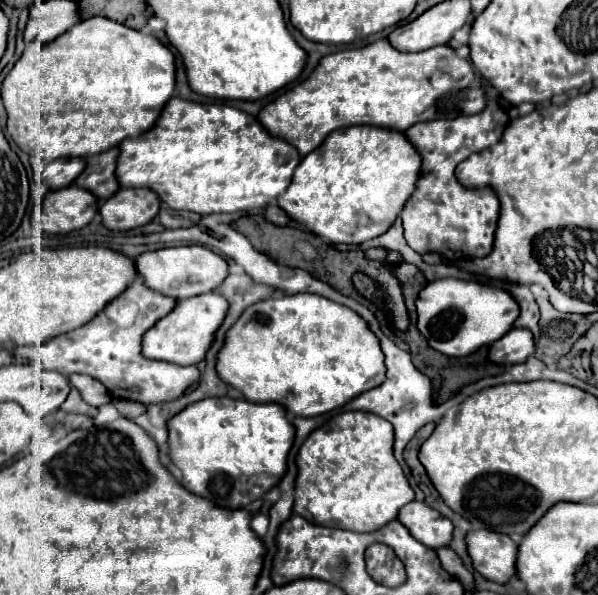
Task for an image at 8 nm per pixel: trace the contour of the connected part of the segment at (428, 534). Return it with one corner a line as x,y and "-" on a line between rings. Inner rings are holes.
408,503
400,509
398,521
408,527
412,537
416,537
420,543
432,549
446,547
452,541
452,521
436,513
436,509
428,507
426,503

